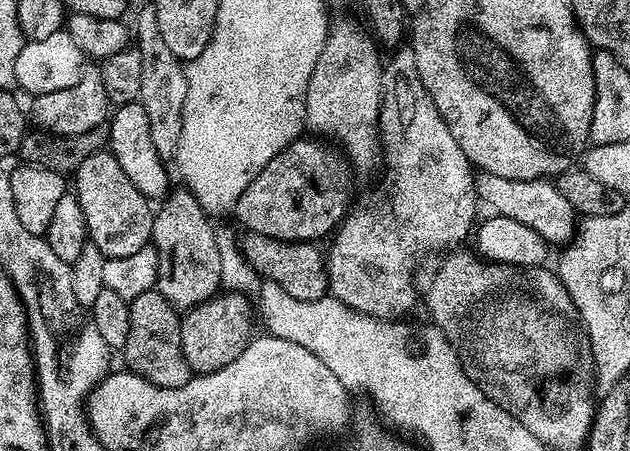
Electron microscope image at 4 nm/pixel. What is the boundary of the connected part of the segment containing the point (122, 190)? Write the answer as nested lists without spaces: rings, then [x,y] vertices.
[[[111,151],[92,153],[74,170],[74,192],[82,203],[91,244],[105,257],[125,257],[144,249],[152,239],[154,209],[134,187]]]

